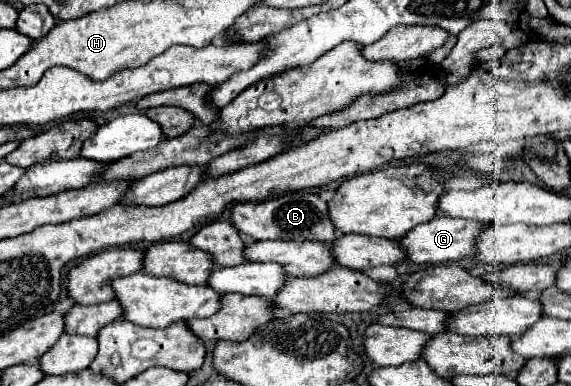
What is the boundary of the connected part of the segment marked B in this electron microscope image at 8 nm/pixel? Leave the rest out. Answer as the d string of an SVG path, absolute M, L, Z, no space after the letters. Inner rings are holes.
M287 192L265 202L241 202L233 206L235 228L251 240L335 240L335 226L327 212L327 202L311 192Z

